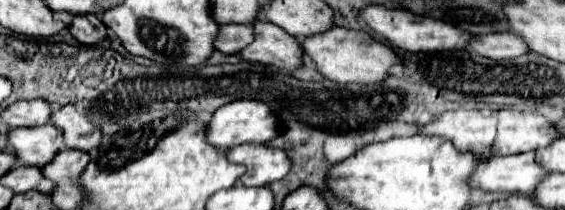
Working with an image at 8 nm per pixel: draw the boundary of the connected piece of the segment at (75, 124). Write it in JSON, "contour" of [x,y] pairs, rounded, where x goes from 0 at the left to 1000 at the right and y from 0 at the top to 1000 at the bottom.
{"contour":[[[113,500],[92,538],[88,586],[113,633],[113,700],[117,710],[142,710],[159,719],[177,681],[177,614],[166,605],[156,567],[149,519],[138,500]]]}

